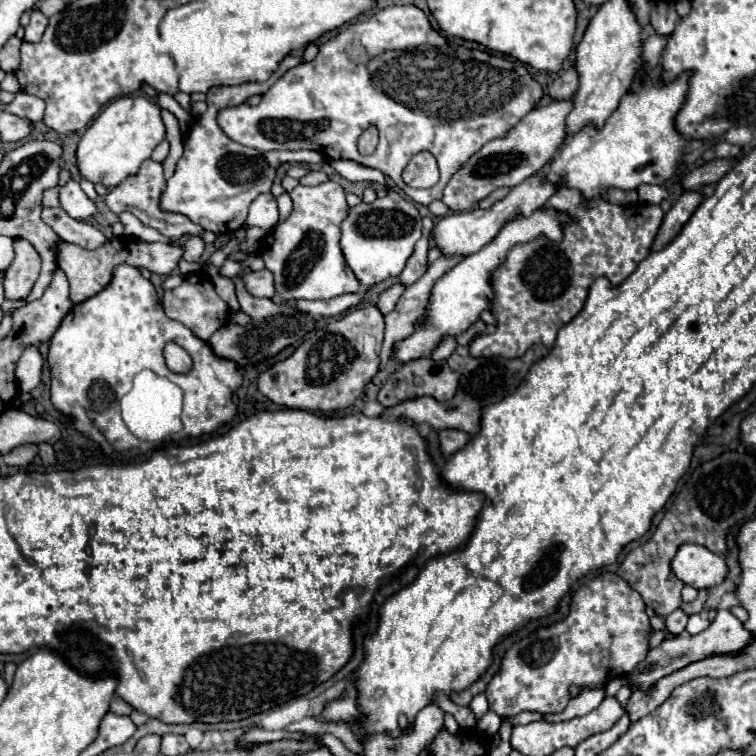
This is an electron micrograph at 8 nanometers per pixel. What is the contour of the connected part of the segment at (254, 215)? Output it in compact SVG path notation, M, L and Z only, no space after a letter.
M266 192L260 194L252 204L250 204L250 214L246 224L248 226L258 226L262 230L272 230L278 222L278 208L276 208L276 198Z

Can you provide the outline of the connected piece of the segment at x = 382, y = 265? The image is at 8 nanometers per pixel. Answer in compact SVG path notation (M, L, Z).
M390 190L388 196L376 198L372 204L360 202L348 210L348 216L340 224L340 250L360 286L370 288L378 282L400 276L414 244L420 238L420 230L422 218L416 206L406 202L398 192Z

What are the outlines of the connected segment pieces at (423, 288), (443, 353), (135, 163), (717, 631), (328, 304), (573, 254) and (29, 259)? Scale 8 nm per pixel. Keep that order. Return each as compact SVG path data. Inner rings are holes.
M440 256L436 262L428 266L428 272L412 286L404 290L396 308L386 314L386 338L380 352L380 370L388 366L392 358L394 346L406 336L414 334L416 324L426 316L426 306L430 302L430 290L438 278L442 278L448 270L452 270L464 256Z
M444 336L444 338L440 340L440 344L432 350L432 358L434 358L434 360L446 360L446 358L454 352L456 346L458 346L458 344L456 344L456 340L454 340L452 336Z
M124 96L124 98L116 98L112 100L102 112L100 116L88 126L86 134L82 136L82 140L78 142L76 148L76 168L80 172L80 176L92 184L104 184L108 190L116 188L120 182L124 182L128 176L136 174L140 164L144 160L150 158L152 150L164 140L164 124L160 118L160 108L156 102L142 98L142 96Z
M718 610L716 618L710 622L710 626L706 630L702 630L700 634L696 634L696 636L680 634L680 636L674 636L674 638L666 638L660 646L652 648L648 652L648 656L628 674L630 680L632 680L630 688L638 688L642 692L650 692L660 678L670 676L670 674L682 670L682 668L686 668L688 664L704 660L704 658L710 658L710 656L722 656L722 654L736 656L750 642L752 642L752 634L742 626L742 622L730 610Z
M354 292L354 294L336 296L332 300L314 300L314 302L300 300L298 302L298 310L308 312L308 314L320 314L320 316L338 316L338 314L362 304L364 302L364 294L366 292Z
M560 188L552 198L546 200L542 208L552 208L556 212L568 212L570 222L564 224L564 238L562 242L552 242L544 236L538 236L526 244L516 244L508 254L506 260L492 270L490 282L494 290L494 298L490 300L490 312L496 318L496 332L480 334L470 344L472 358L520 358L532 344L552 346L556 340L558 330L568 324L584 306L590 284L598 276L606 276L612 284L624 282L636 266L650 254L652 242L656 232L662 224L664 212L660 206L654 204L632 204L632 206L616 206L608 204L600 198L586 200L580 190L576 188Z
M16 240L14 250L16 250L14 262L4 272L4 290L8 300L26 298L40 272L40 256L28 244L28 240Z

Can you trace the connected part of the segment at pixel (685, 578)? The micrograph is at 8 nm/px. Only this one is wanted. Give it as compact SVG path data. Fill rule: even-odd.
M682 544L672 558L670 568L678 580L694 588L718 586L728 572L722 556L698 544Z

